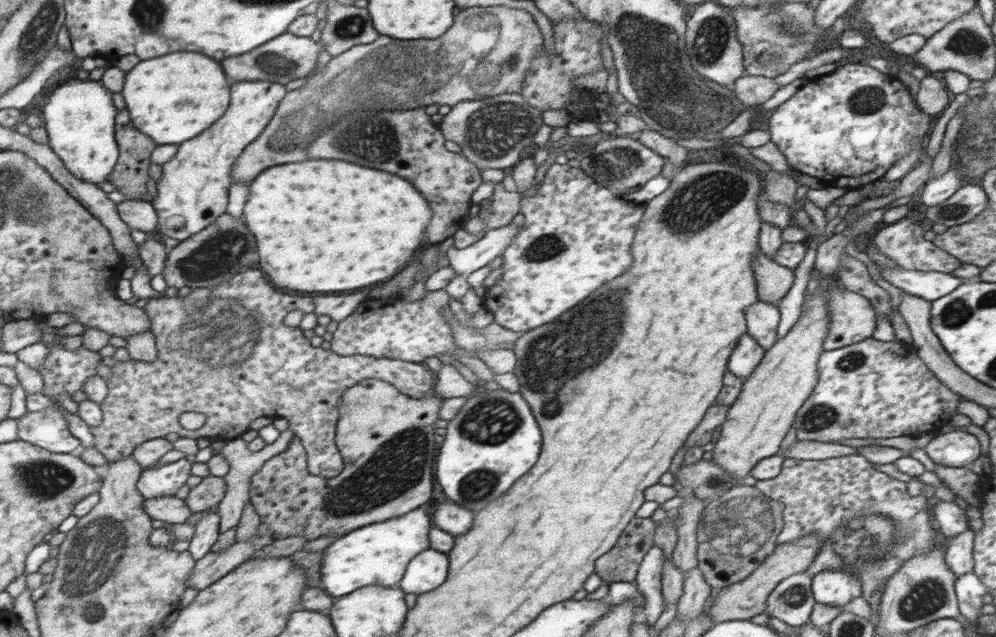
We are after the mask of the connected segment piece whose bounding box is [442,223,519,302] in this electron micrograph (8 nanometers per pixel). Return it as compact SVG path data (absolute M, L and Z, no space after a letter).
M507 223L499 228L485 230L473 244L463 249L455 249L451 245L446 250L446 257L448 266L454 270L454 278L444 285L443 292L460 302L470 287L467 276L501 255L515 238L518 229L518 226Z

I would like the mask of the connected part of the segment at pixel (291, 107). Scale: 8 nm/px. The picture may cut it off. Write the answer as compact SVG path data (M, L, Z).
M499 5L497 16L501 16L501 24L492 15L489 7L469 7L460 9L453 20L453 28L445 32L438 40L391 40L389 36L379 36L370 44L359 44L337 57L333 57L318 74L313 74L308 83L299 89L289 90L285 98L275 110L275 116L267 124L267 128L257 136L254 142L244 150L244 154L237 158L231 172L233 185L255 180L263 170L277 166L277 164L291 164L307 160L305 150L307 144L314 141L319 133L329 128L341 119L341 111L346 108L357 109L393 109L399 112L409 111L431 104L454 106L451 102L453 84L461 84L467 80L473 96L469 100L481 100L501 93L517 93L523 86L525 72L535 56L539 56L543 49L543 38L537 29L531 14L524 9L508 8Z

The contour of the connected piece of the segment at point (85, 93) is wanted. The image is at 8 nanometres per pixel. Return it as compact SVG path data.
M75 79L57 87L47 99L43 115L50 147L61 157L65 166L79 180L85 180L85 182L91 184L109 182L112 179L112 172L120 159L120 144L116 139L116 120L120 111L113 104L113 92L105 88L101 81Z

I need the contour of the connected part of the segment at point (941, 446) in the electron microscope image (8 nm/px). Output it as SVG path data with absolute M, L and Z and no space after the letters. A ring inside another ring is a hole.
M950 431L933 437L924 447L935 465L961 468L979 456L977 438L966 431Z

